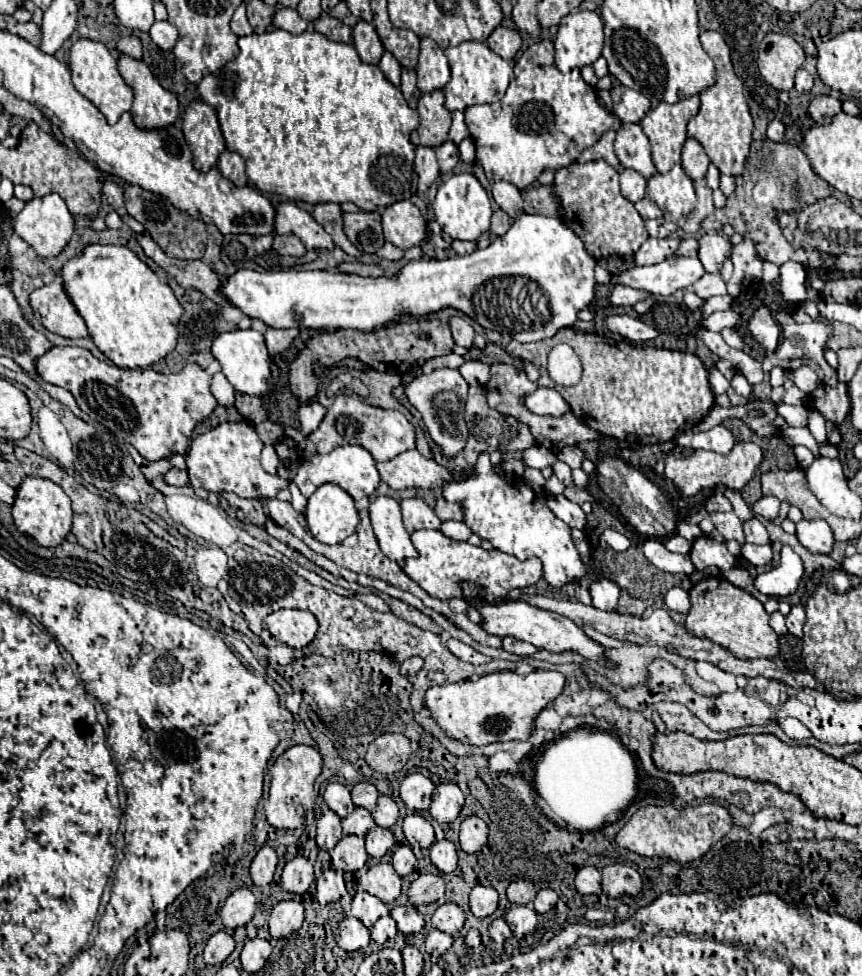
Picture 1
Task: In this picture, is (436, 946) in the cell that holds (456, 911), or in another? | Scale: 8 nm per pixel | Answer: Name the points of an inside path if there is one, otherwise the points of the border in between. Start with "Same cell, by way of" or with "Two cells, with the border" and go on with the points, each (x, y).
Two cells, with the border (434, 929), (441, 930), (441, 932), (446, 932), (447, 934), (454, 936)

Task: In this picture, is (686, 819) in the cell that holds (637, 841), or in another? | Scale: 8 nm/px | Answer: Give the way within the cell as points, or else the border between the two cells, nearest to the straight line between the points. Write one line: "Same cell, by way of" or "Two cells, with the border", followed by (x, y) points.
Same cell, by way of (659, 829)

